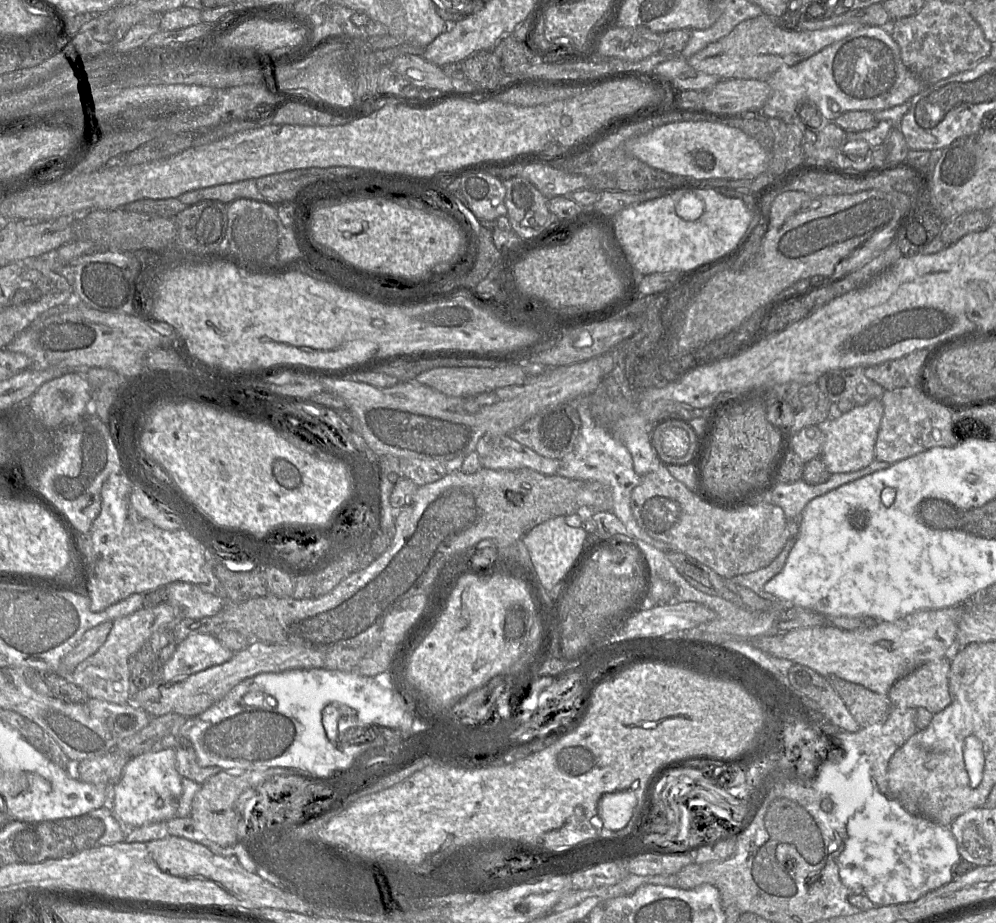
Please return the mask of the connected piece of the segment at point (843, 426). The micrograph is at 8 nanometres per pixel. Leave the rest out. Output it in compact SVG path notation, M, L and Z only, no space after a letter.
M872 399L866 404L856 405L850 411L830 417L817 424L824 433L824 443L819 458L830 474L849 473L868 466L875 459L875 445L883 417L880 399Z

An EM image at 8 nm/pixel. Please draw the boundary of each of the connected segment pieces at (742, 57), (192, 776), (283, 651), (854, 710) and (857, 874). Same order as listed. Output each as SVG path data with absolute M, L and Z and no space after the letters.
M762 13L741 22L727 36L689 57L688 63L695 70L715 75L720 79L766 80L782 66L795 65L825 47L844 39L863 26L869 25L847 23L819 30L787 29Z
M185 737L176 738L174 749L176 751L176 768L182 778L202 784L209 777L223 771L219 766L200 766L191 742Z
M251 641L244 649L234 652L228 661L192 674L183 680L170 683L153 683L133 694L131 701L145 710L151 717L169 713L193 717L221 700L232 688L246 678L265 672L319 668L324 668L324 653L300 646Z
M838 677L825 678L829 679L860 728L883 723L890 715L893 706L888 695L875 693Z
M875 785L863 808L849 818L846 842L837 858L842 883L852 894L861 894L876 906L913 902L924 894L952 881L952 867L959 861L957 843L949 826L940 825L925 817L910 814L894 797Z

